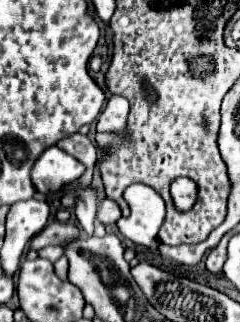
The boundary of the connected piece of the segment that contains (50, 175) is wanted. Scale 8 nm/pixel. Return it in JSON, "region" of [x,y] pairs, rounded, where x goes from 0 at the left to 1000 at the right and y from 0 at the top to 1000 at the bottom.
{"region":[[[208,453],[192,472],[175,472],[133,522],[133,571],[158,596],[233,602],[275,571],[325,559],[350,528],[358,522],[317,491],[300,491],[242,453]]]}

